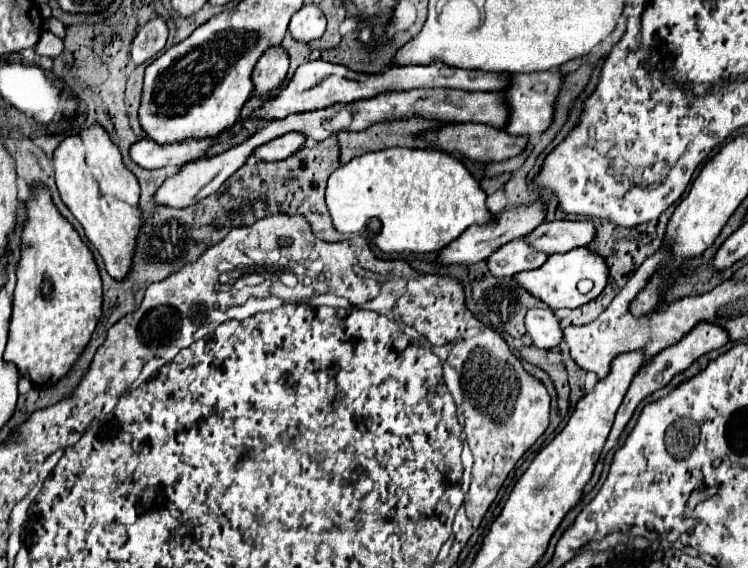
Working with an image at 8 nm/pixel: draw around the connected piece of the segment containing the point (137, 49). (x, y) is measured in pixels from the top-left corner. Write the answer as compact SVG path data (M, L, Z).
M161 17L151 19L149 23L145 23L139 33L133 39L133 47L131 47L131 63L133 65L141 65L145 61L149 61L151 57L155 57L167 41L167 25Z

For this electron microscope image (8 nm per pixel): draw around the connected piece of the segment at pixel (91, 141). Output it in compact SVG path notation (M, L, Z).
M93 123L77 135L67 135L57 145L53 153L53 167L63 203L81 223L87 239L103 257L109 275L119 281L125 279L141 227L141 213L137 207L139 183L123 165L117 145L113 145L107 131L99 123Z

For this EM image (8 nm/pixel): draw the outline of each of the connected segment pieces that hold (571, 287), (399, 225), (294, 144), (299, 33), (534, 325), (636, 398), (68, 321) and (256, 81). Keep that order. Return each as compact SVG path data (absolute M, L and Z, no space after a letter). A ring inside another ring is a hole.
M575 247L561 255L549 255L549 259L539 269L517 273L513 275L513 279L517 279L517 283L521 283L521 287L525 287L525 291L529 291L535 299L541 299L547 307L557 311L557 309L575 309L599 297L607 283L607 273L609 273L607 265L597 253L591 253L587 247ZM581 279L591 279L595 283L589 293L577 291L577 283Z
M391 147L359 155L331 173L325 201L339 233L365 233L367 223L379 219L381 231L371 233L371 239L387 255L439 251L471 225L489 225L497 219L487 209L487 193L467 167L435 149Z
M287 133L287 135L281 135L261 147L257 147L257 151L253 151L253 155L259 159L259 161L279 161L279 159L287 159L289 155L293 155L299 145L305 141L305 135L301 133Z
M303 5L289 23L289 33L301 43L311 43L325 33L325 15L317 5Z
M529 309L525 315L525 327L533 345L541 349L557 347L563 339L563 331L551 309Z
M697 323L697 327L693 327L693 331L689 331L689 335L683 335L673 347L665 347L665 351L659 351L657 355L653 355L653 361L651 361L651 359L645 361L643 367L637 371L637 375L635 375L635 379L633 379L633 383L631 383L631 387L629 387L629 391L627 391L627 395L625 395L619 411L617 411L617 417L615 417L613 429L611 429L611 433L609 433L609 439L607 439L607 443L605 443L605 449L603 449L603 453L601 453L601 459L605 457L605 453L607 453L611 447L615 447L621 431L625 429L625 425L627 425L627 421L631 419L631 415L633 415L635 407L639 405L639 401L643 401L649 393L665 387L677 373L685 371L697 357L701 357L703 353L707 353L707 351L711 351L711 349L723 347L727 341L729 341L729 333L727 333L723 327L717 327L717 323Z
M43 183L31 187L23 209L27 217L23 223L23 245L17 263L17 287L5 361L13 361L19 373L35 385L51 385L71 369L91 339L101 317L101 277L89 247L59 213L51 191Z
M271 47L269 51L263 53L263 57L259 59L259 63L253 69L253 85L255 85L255 93L265 95L265 93L273 93L279 89L279 85L283 83L283 79L287 77L287 69L289 69L289 57L287 53L279 47Z

